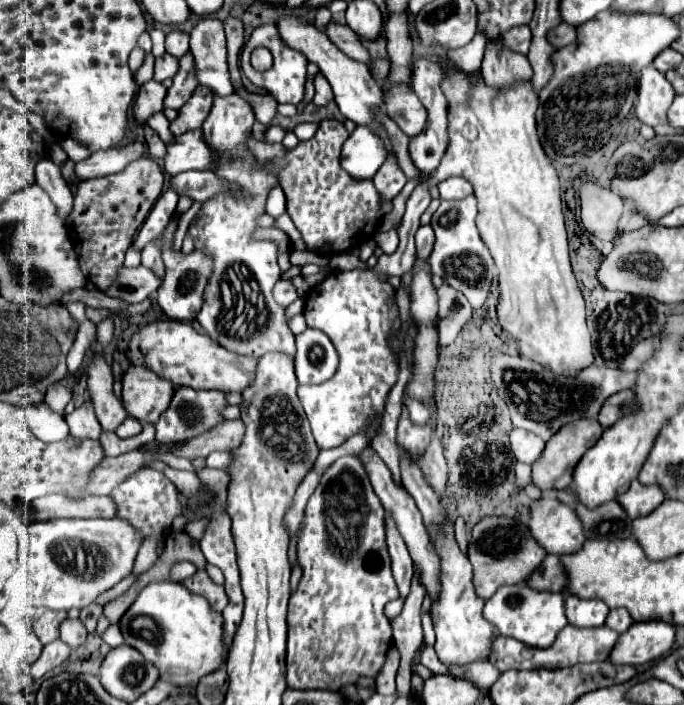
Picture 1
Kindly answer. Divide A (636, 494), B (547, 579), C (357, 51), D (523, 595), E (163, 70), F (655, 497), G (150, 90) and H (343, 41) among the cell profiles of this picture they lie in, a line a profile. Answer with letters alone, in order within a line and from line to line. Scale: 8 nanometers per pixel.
A F
B
C H
D
E
G

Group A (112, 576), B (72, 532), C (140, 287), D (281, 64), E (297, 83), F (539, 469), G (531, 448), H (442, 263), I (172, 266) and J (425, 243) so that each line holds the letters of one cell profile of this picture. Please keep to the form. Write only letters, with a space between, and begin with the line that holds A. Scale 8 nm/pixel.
A B
C
D E
F
G
H
I
J

